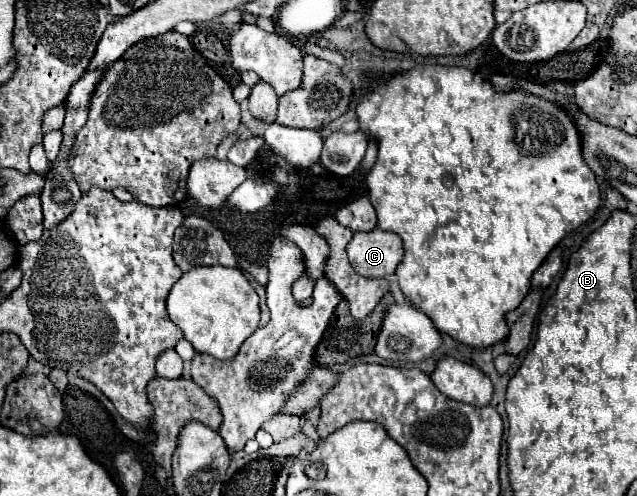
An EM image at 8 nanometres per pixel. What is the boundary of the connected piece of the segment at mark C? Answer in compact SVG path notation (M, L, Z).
M378 227L368 233L354 233L348 243L350 265L362 277L390 277L402 257L402 239L396 233L388 233Z

